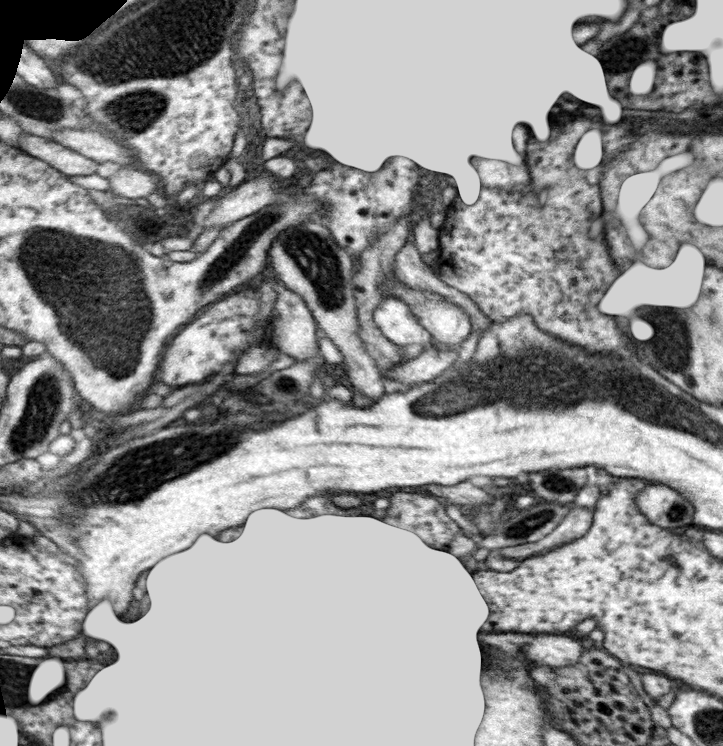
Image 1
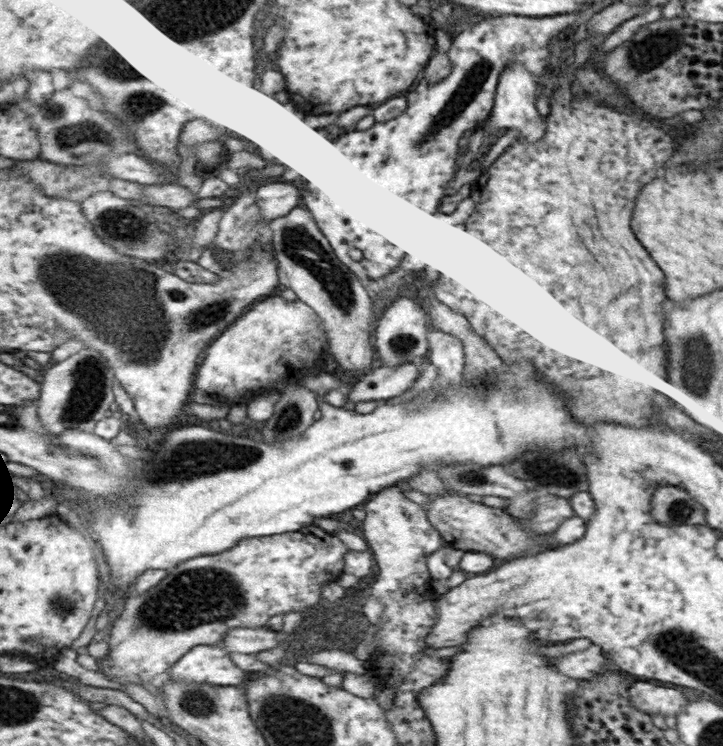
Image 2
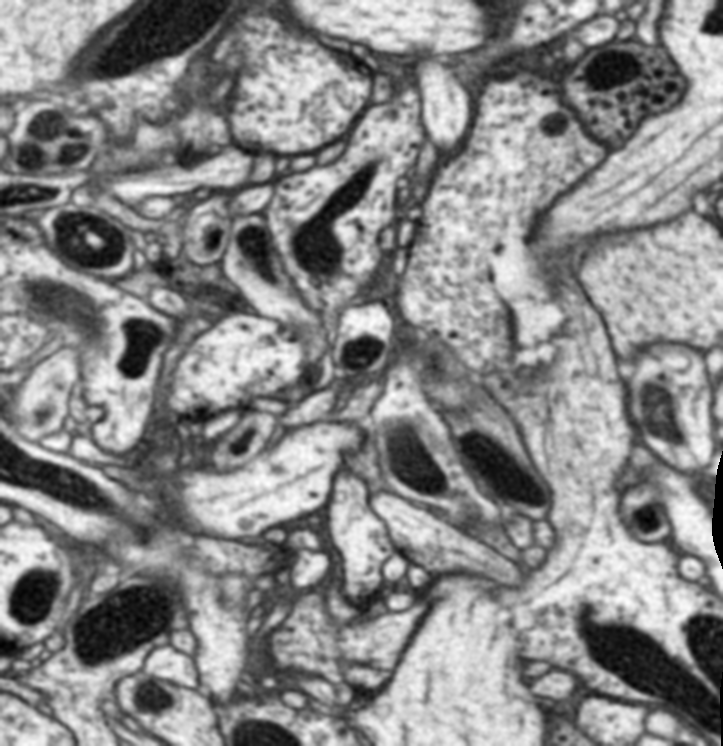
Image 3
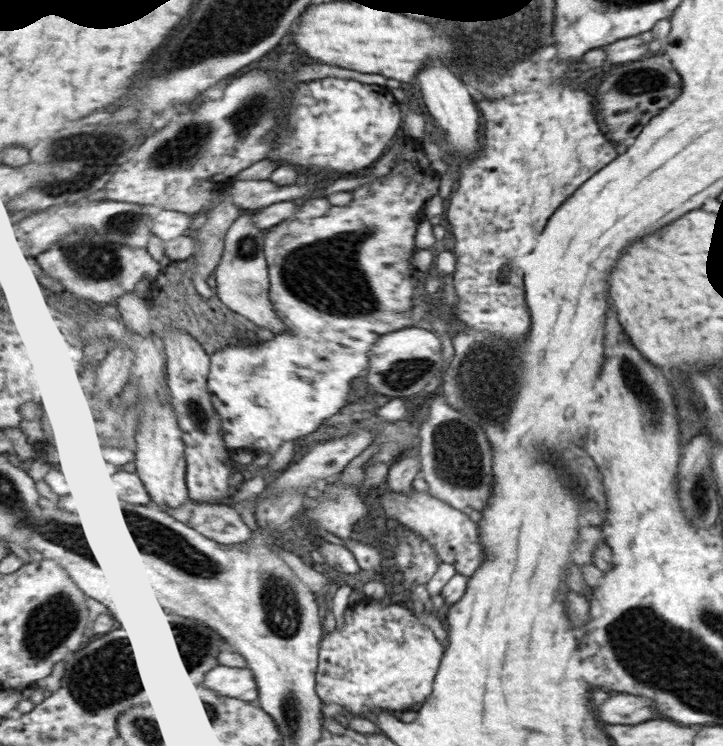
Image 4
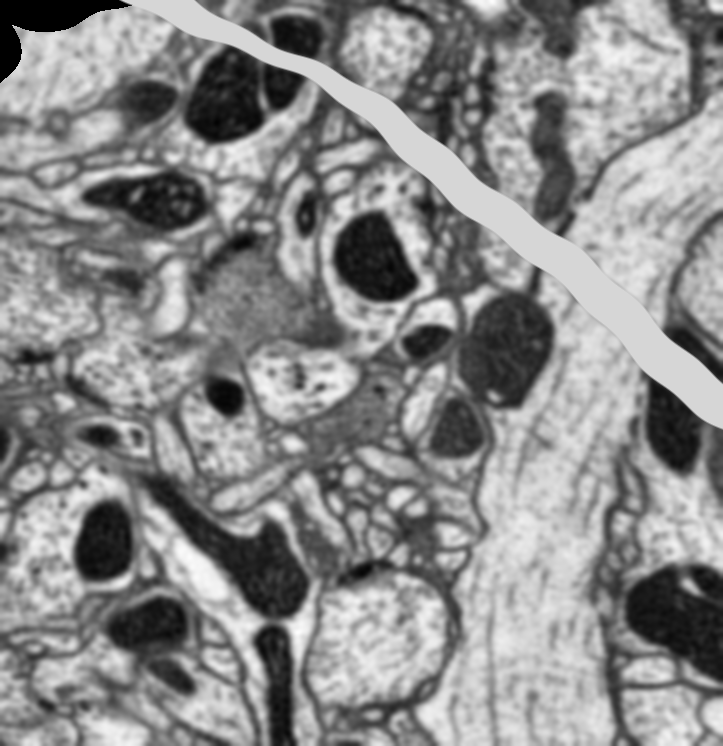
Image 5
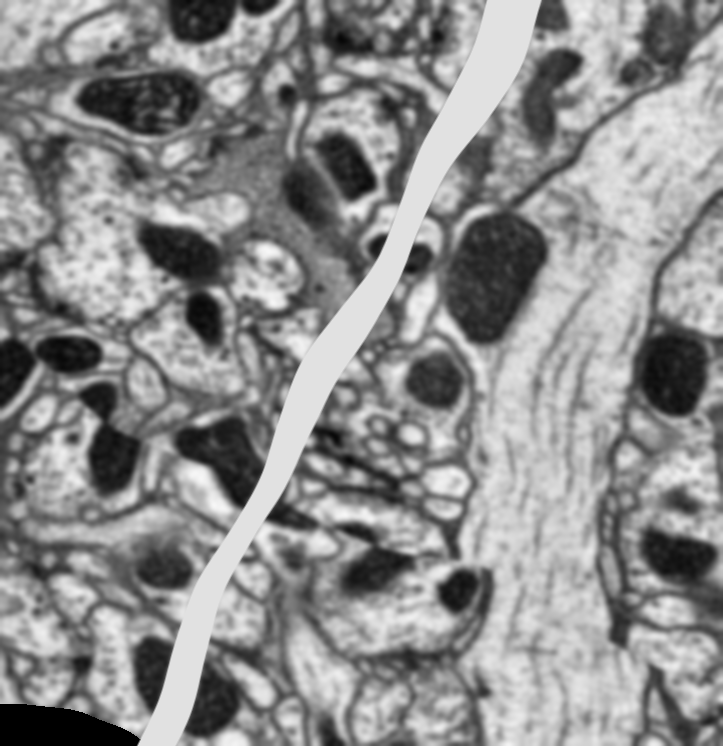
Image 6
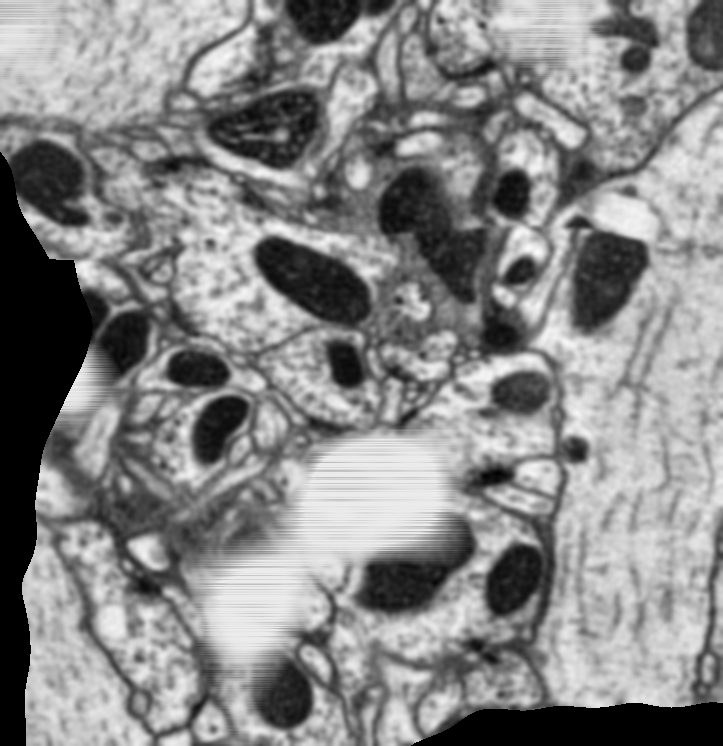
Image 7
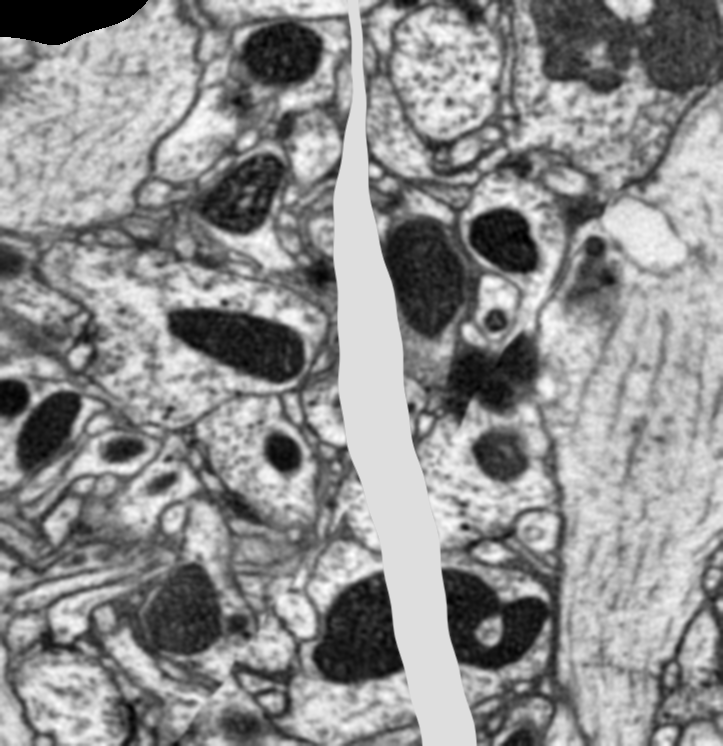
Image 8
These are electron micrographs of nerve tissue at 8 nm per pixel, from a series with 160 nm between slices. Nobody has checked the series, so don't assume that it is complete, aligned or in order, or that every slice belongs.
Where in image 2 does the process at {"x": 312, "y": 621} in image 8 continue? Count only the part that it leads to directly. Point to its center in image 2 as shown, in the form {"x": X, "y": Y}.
{"x": 209, "y": 665}

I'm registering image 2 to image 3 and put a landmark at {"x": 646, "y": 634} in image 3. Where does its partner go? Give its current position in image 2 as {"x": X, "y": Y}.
{"x": 697, "y": 616}

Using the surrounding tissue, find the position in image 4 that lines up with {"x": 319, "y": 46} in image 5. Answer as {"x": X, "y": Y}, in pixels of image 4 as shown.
{"x": 292, "y": 107}

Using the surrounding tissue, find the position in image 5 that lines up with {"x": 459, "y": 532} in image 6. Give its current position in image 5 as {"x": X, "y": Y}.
{"x": 460, "y": 589}

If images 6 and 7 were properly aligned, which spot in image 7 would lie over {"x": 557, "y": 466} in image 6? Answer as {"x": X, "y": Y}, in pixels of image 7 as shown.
{"x": 663, "y": 466}

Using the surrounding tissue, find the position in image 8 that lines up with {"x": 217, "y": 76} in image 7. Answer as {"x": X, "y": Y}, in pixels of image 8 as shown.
{"x": 168, "y": 157}

